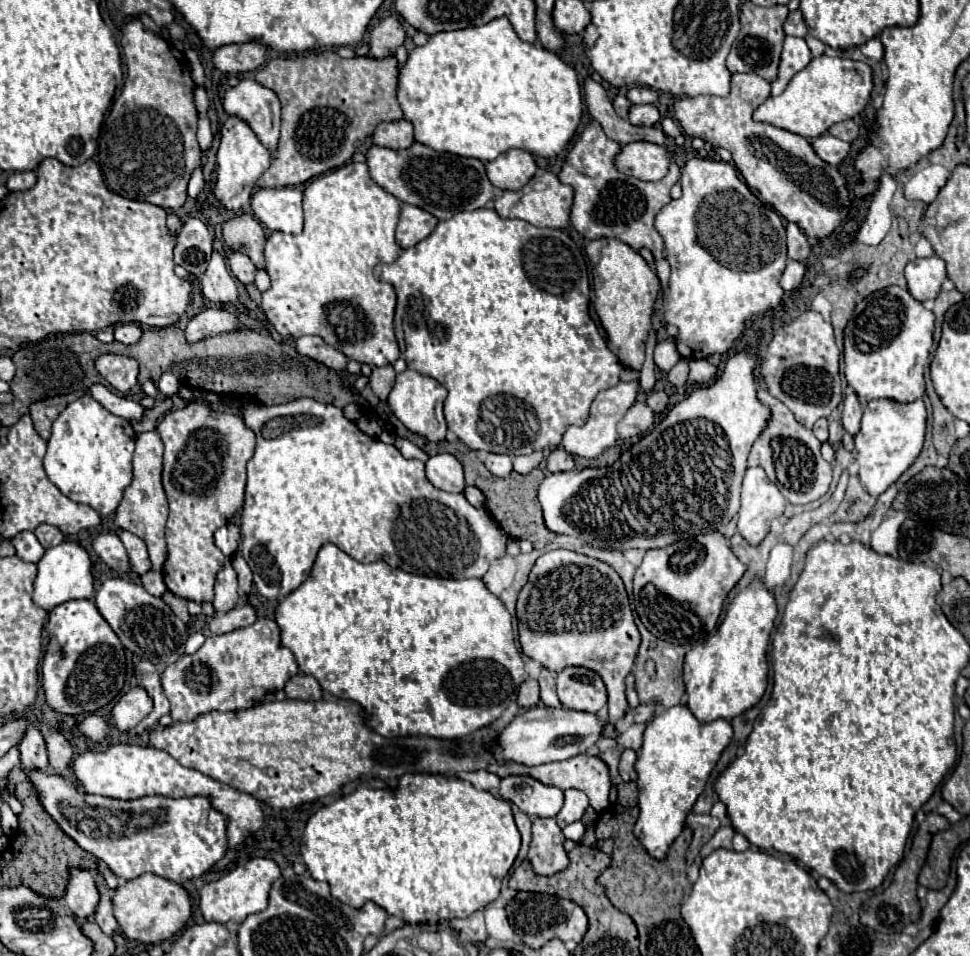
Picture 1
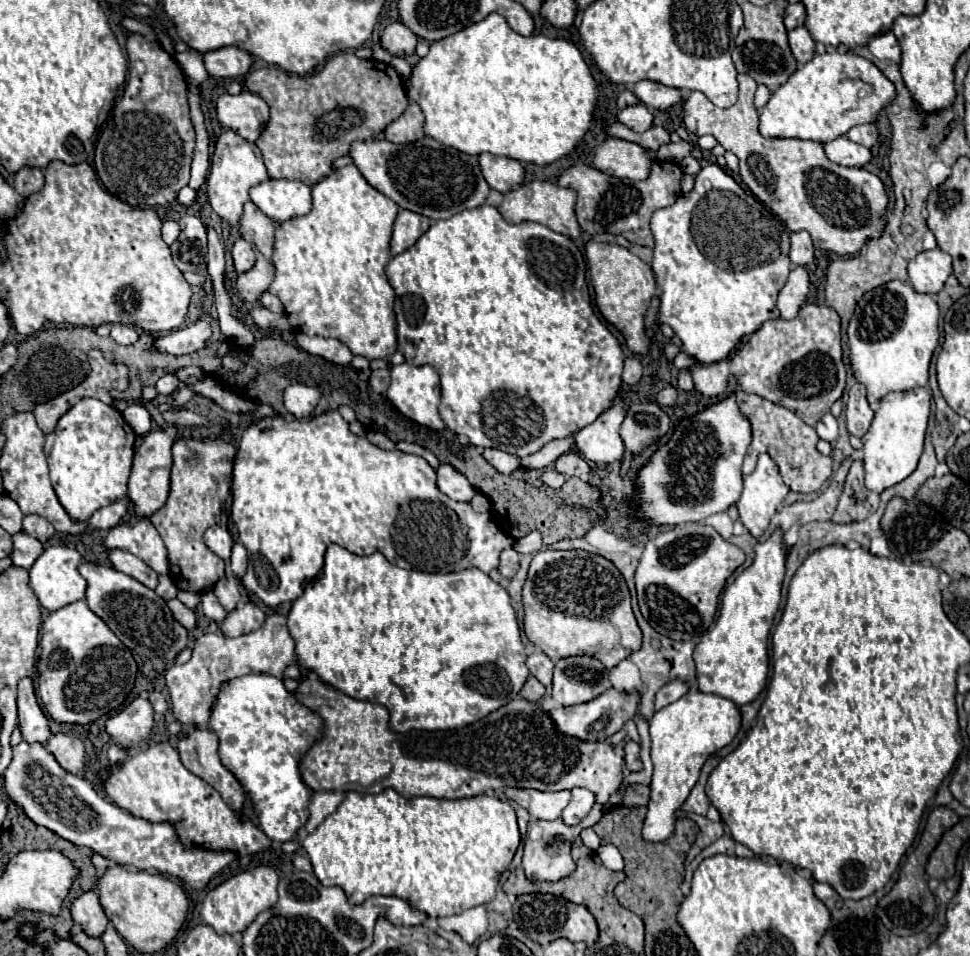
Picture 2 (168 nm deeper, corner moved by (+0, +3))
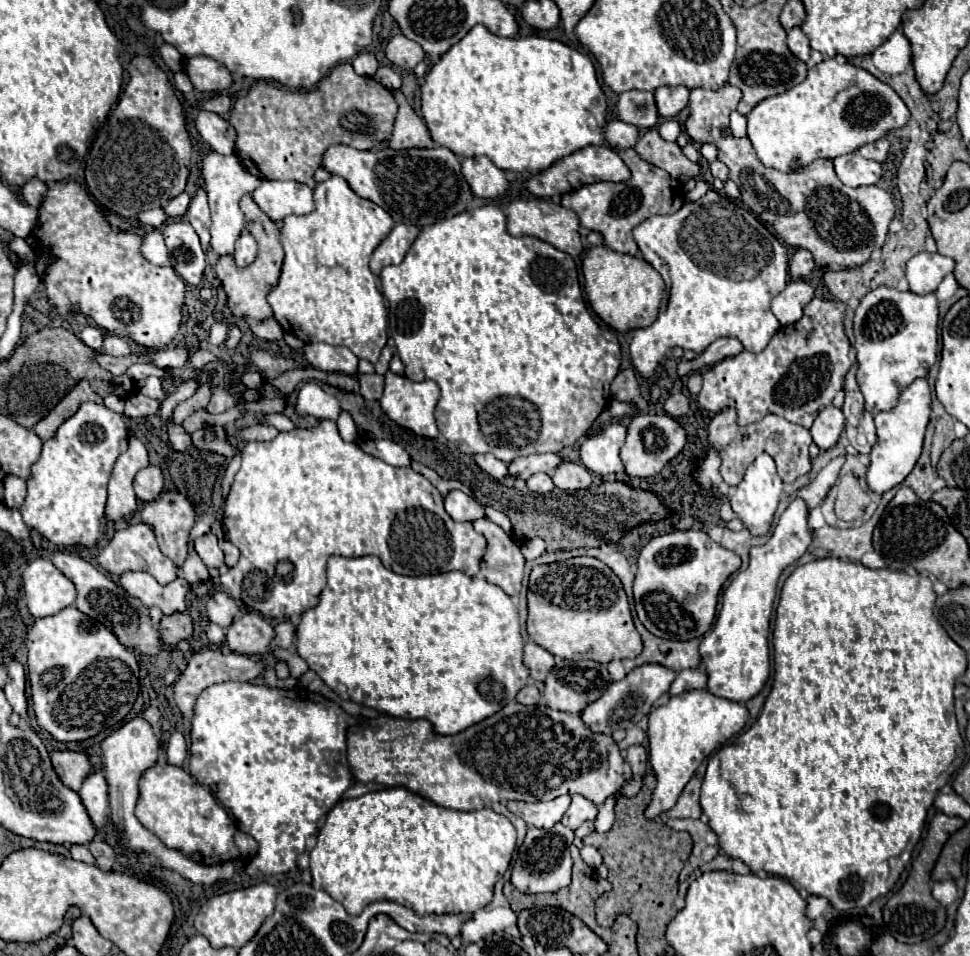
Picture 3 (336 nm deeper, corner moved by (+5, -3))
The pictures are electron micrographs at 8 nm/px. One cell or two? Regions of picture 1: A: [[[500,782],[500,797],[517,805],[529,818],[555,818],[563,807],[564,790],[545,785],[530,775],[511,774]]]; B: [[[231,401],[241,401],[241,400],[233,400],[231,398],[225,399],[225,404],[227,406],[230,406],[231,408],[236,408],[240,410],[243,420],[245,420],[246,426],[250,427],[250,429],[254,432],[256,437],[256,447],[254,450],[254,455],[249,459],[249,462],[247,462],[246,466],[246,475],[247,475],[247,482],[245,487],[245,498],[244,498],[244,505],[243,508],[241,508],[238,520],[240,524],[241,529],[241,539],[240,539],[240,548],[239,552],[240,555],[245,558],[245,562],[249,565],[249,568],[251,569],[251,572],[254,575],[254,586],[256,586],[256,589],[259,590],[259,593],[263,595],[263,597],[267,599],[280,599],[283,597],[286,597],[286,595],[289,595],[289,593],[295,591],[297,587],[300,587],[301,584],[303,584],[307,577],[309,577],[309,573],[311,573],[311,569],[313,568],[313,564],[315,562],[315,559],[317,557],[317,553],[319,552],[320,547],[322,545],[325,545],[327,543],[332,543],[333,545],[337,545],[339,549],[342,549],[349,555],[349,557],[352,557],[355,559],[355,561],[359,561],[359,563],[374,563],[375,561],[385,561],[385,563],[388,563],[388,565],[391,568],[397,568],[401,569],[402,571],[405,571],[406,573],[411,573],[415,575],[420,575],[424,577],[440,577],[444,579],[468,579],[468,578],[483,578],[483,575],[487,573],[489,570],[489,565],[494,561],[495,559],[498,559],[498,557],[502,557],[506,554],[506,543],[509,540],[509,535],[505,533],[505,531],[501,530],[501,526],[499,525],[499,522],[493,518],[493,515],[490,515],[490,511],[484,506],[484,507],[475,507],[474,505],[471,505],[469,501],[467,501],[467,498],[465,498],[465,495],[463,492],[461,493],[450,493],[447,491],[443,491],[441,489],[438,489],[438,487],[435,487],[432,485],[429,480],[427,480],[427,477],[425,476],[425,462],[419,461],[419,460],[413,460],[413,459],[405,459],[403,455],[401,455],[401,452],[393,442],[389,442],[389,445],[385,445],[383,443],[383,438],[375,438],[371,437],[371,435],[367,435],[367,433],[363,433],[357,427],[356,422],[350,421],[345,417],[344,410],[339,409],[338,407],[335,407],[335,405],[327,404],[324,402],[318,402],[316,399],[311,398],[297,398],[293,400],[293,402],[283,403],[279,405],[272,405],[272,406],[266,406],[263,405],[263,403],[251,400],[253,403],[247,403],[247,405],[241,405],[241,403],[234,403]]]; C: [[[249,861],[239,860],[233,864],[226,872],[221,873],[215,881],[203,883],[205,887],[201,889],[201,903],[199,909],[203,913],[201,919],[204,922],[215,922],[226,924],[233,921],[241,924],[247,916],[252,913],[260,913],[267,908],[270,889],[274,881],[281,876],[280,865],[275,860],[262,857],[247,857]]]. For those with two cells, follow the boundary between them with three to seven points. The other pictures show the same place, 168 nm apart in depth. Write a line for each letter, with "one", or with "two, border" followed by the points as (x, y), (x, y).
A: one
B: one
C: one

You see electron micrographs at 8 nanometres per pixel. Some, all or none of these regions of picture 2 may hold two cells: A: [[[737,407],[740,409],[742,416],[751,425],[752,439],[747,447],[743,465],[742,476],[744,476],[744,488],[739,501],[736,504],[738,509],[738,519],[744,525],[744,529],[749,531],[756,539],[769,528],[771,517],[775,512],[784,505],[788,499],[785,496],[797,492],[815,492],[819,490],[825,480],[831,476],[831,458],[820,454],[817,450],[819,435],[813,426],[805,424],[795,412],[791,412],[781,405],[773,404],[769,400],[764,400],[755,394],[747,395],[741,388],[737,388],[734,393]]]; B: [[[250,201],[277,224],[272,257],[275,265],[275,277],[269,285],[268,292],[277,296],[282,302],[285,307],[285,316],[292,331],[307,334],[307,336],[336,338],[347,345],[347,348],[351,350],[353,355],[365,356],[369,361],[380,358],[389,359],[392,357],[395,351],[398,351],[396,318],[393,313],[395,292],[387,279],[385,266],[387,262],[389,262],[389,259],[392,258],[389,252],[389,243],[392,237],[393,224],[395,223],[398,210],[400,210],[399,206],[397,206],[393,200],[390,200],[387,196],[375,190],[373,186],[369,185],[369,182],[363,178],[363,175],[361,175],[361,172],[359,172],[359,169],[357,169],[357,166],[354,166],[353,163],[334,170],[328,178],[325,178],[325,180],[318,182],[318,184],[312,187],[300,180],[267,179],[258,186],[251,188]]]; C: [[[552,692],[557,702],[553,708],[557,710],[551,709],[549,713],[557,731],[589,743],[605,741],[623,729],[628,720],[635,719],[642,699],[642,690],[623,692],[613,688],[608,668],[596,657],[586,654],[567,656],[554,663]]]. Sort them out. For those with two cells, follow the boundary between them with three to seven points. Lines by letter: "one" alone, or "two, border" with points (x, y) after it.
A: two, border (744, 476), (753, 471), (757, 457), (765, 452), (776, 464), (782, 481), (791, 492)
B: two, border (312, 187), (312, 208), (304, 215), (296, 215), (277, 224)
C: two, border (611, 687), (587, 702), (574, 703), (568, 706), (555, 706)

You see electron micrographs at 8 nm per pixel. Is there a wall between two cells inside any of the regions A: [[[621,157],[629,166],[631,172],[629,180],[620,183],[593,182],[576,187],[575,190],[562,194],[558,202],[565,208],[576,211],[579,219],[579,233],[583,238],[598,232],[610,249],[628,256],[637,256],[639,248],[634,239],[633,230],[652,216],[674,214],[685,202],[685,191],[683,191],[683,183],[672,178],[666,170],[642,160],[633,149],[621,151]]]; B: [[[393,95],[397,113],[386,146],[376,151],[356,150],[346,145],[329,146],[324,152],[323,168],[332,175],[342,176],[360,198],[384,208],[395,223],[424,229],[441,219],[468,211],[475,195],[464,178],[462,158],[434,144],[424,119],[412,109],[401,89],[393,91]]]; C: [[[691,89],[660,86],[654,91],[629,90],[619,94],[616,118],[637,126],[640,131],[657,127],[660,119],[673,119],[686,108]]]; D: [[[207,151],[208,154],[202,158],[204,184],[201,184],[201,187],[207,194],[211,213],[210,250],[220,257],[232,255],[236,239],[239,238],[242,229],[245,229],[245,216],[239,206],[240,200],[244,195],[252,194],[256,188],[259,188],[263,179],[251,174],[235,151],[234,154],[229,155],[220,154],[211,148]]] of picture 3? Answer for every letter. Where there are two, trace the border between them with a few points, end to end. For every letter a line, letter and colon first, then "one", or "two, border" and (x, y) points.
A: one
B: two, border (386, 146), (394, 149), (435, 146)
C: two, border (652, 91), (656, 113), (660, 118)
D: one

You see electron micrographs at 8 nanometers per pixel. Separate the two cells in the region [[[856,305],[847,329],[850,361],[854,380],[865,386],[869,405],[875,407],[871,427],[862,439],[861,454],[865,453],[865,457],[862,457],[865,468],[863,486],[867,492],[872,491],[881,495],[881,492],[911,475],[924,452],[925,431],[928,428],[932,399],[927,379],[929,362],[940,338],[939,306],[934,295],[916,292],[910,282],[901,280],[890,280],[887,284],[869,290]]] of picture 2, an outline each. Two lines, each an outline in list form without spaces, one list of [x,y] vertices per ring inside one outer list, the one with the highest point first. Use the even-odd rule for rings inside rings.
[[[890,280],[865,293],[856,302],[853,317],[847,329],[850,361],[853,367],[854,380],[863,384],[869,405],[878,406],[880,400],[890,392],[913,390],[926,387],[929,378],[929,362],[939,344],[939,306],[934,295],[916,292],[910,282]]]
[[[926,387],[913,390],[895,391],[887,394],[878,406],[875,406],[875,417],[869,431],[863,435],[861,454],[864,463],[867,492],[881,495],[887,488],[899,484],[911,475],[920,456],[924,452],[924,438],[931,414],[932,391]]]

